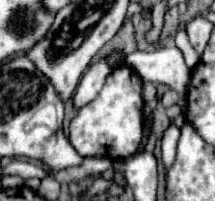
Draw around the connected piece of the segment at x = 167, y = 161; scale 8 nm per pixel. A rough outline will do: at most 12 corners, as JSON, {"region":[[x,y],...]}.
{"region":[[174,123],[162,135],[162,165],[174,163],[180,127]]}

